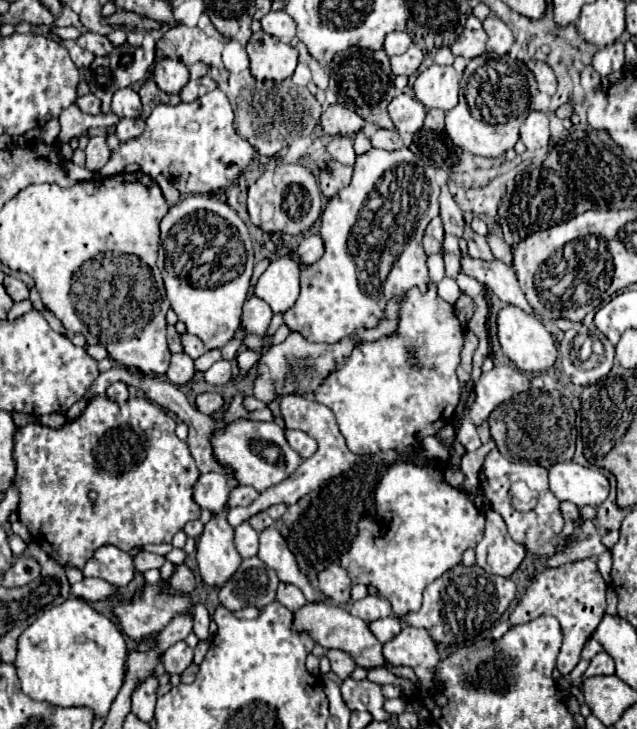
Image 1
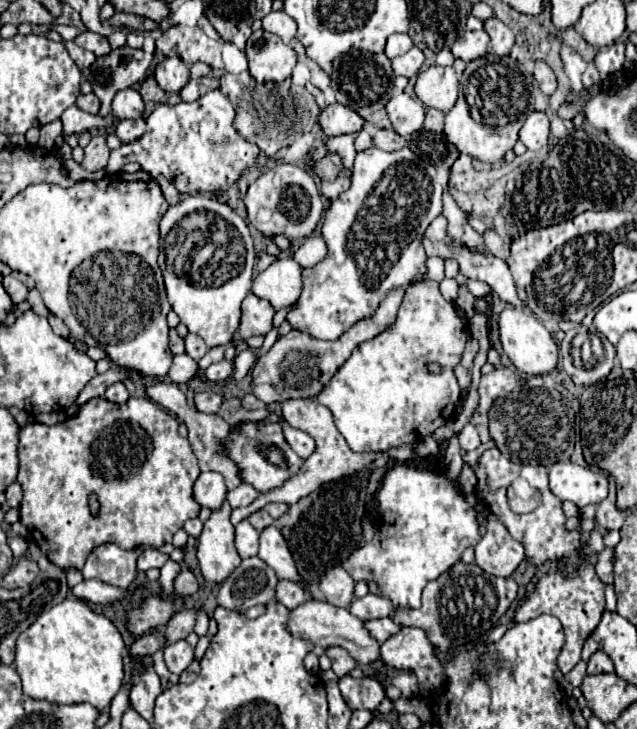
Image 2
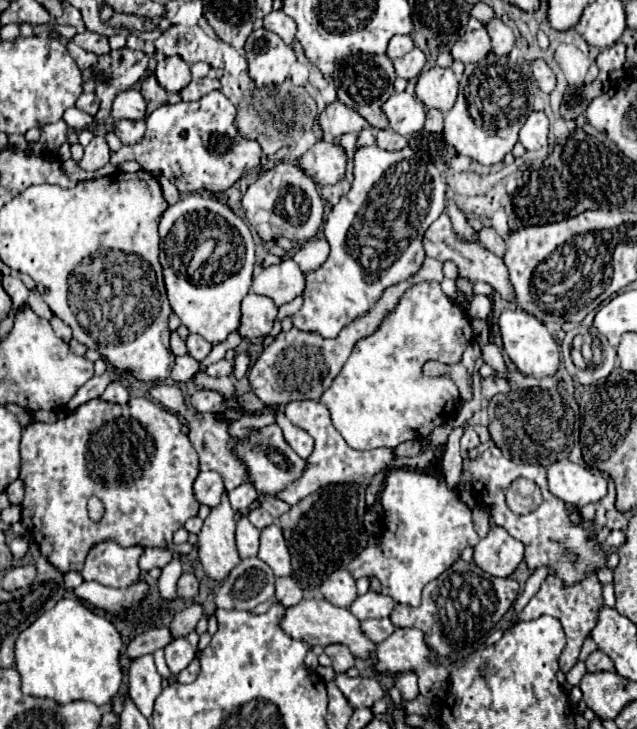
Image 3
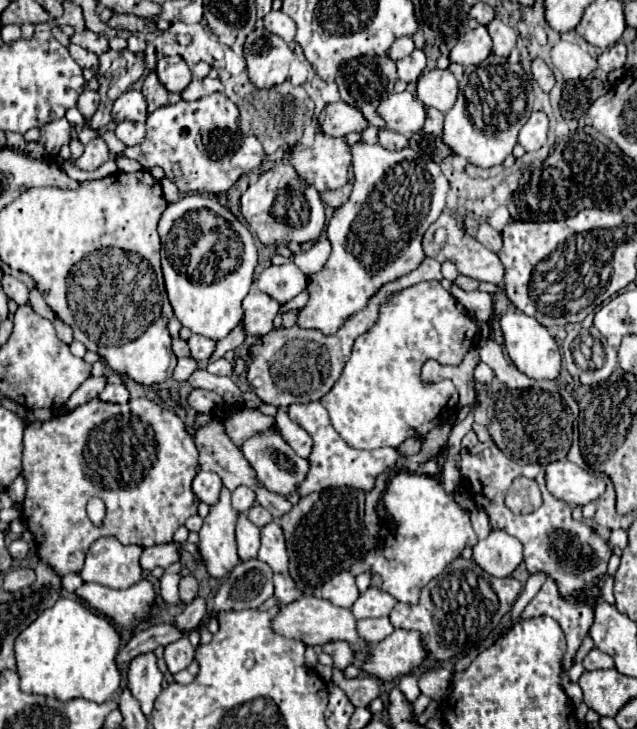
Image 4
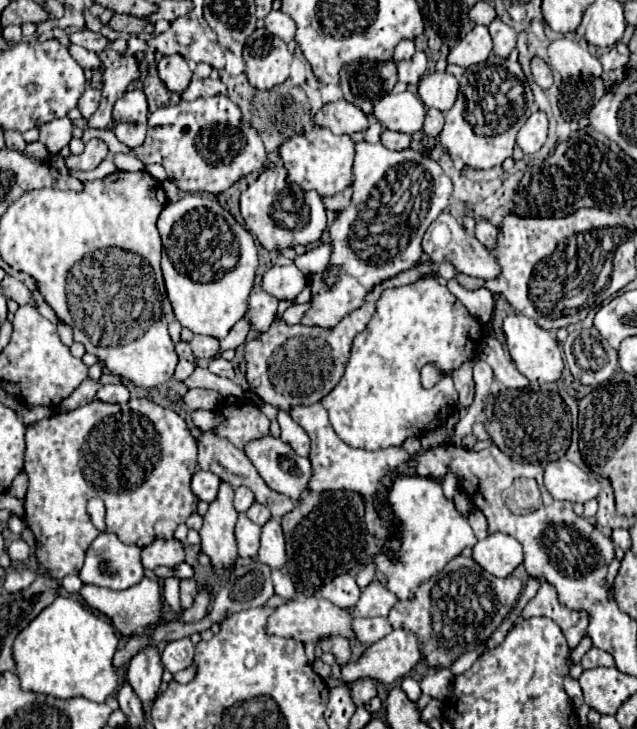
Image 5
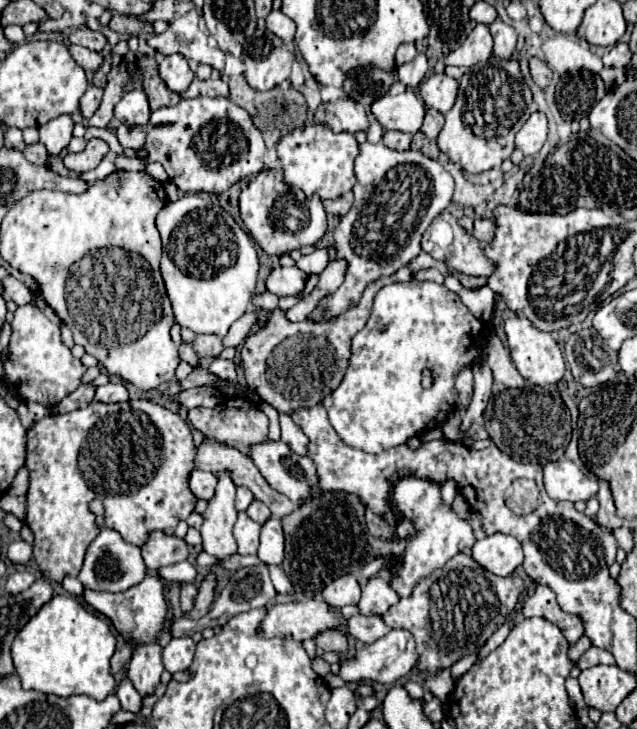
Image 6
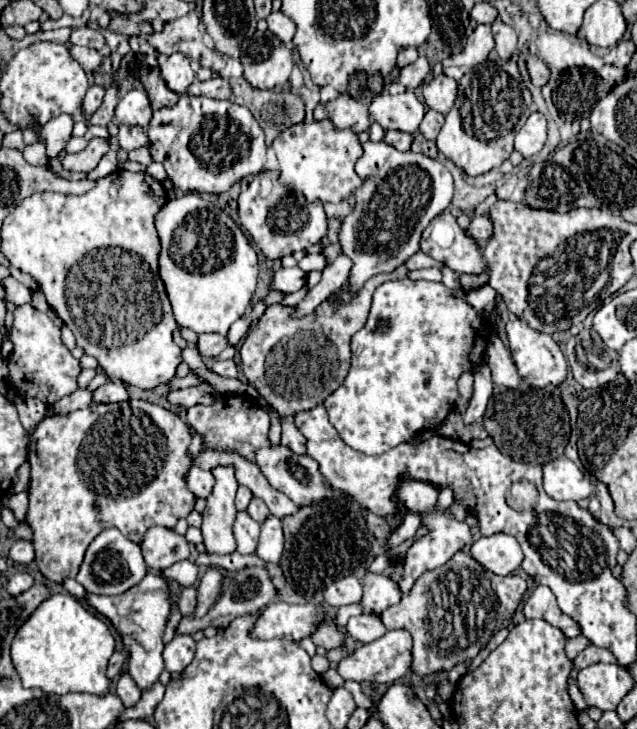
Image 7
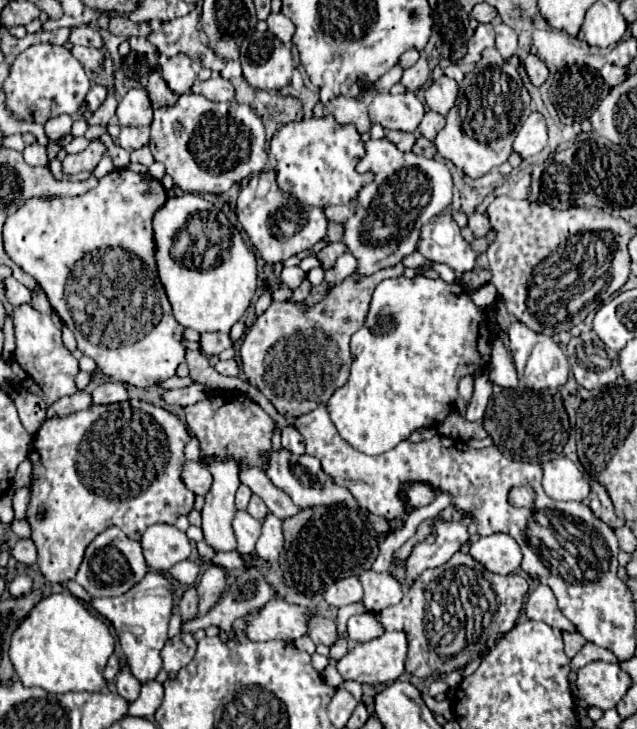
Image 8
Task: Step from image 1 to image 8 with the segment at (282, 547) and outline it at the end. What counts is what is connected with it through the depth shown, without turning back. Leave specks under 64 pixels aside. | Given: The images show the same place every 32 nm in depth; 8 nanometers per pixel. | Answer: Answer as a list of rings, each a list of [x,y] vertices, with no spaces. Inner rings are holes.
[[[268,514],[262,524],[262,534],[256,544],[256,554],[268,562],[276,562],[282,550],[284,538],[282,538],[282,520],[274,514]]]

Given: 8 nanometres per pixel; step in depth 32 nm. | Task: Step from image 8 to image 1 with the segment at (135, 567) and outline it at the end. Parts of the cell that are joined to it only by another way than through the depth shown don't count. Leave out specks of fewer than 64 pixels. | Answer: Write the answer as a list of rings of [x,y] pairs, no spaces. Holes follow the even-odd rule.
[[[112,544],[100,546],[82,568],[82,574],[86,578],[94,576],[122,588],[134,578],[134,556]]]

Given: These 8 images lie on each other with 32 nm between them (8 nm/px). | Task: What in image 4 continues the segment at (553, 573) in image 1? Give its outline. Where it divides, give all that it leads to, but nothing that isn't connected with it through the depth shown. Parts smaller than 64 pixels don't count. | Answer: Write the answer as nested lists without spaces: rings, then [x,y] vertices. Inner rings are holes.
[[[546,580],[540,592],[530,600],[530,604],[522,612],[522,618],[534,618],[534,616],[550,616],[564,630],[564,636],[568,640],[568,650],[564,654],[562,664],[564,670],[568,670],[574,662],[574,654],[578,646],[588,636],[588,630],[592,626],[594,620],[592,606],[576,606],[572,602],[562,600],[558,586],[552,580]]]

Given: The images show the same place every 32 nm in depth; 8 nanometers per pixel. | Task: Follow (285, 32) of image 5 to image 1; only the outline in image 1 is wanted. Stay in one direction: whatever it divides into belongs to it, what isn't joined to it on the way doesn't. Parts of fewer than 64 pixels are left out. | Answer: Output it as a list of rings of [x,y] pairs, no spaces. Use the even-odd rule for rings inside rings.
[[[270,12],[262,18],[262,30],[290,44],[296,36],[296,22],[286,12]]]

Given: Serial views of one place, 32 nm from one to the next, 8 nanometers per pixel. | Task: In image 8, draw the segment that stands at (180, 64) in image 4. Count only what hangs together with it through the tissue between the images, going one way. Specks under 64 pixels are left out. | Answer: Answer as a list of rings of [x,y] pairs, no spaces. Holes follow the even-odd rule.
[[[176,54],[168,58],[162,66],[162,78],[168,88],[176,94],[188,94],[192,84],[196,82],[196,72],[192,70],[192,60],[184,54]]]

